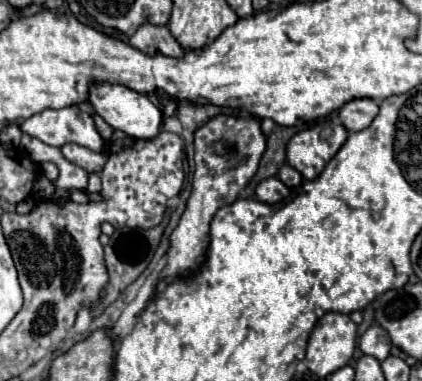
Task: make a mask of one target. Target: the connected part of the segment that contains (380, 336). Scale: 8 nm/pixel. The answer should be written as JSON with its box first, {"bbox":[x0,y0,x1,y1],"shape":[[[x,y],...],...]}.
{"bbox":[359,324,391,362],"shape":[[[373,324],[373,326],[359,338],[359,348],[361,348],[365,354],[375,356],[379,362],[383,362],[383,360],[389,356],[391,338],[389,338],[389,334],[387,334],[379,324]]]}

